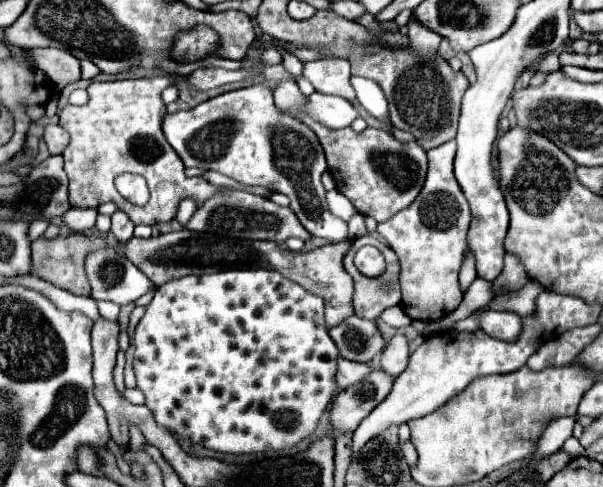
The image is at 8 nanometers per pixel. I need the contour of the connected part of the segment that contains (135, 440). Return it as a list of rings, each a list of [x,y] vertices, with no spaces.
[[[131,425],[129,427],[129,436],[130,440],[128,443],[129,449],[131,450],[143,450],[147,441],[145,440],[143,434],[141,434],[140,430],[135,426]]]

